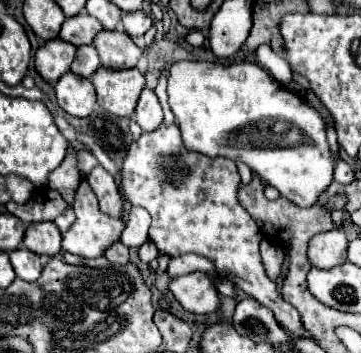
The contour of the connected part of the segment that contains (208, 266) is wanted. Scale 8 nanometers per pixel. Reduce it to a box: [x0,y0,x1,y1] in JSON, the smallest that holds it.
[167,255,215,277]

